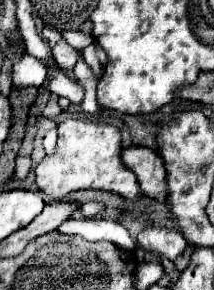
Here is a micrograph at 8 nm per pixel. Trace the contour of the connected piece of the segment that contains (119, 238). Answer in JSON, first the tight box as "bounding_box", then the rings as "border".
{"bounding_box":[59,218,137,250],"border":[[[69,218],[59,226],[59,232],[63,234],[77,234],[85,240],[109,240],[125,250],[133,250],[137,244],[129,236],[127,228],[121,226],[115,220],[77,220]]]}

